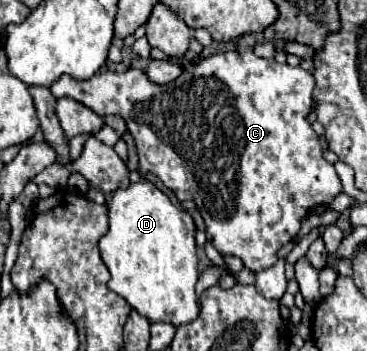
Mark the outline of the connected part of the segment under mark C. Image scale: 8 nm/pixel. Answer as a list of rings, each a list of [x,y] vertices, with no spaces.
[[[228,51],[228,53],[216,53],[212,57],[206,57],[206,59],[202,59],[196,65],[192,63],[192,65],[184,67],[182,75],[176,81],[168,83],[168,85],[156,85],[156,83],[148,81],[144,71],[128,69],[128,71],[122,71],[122,73],[118,73],[118,71],[100,71],[100,73],[92,75],[88,81],[72,81],[72,77],[60,77],[60,81],[56,81],[56,85],[50,87],[50,91],[54,93],[56,99],[72,97],[72,99],[84,103],[86,107],[90,107],[100,117],[106,117],[110,113],[112,115],[120,115],[126,121],[128,131],[132,133],[132,137],[136,141],[138,159],[140,159],[140,173],[144,175],[144,173],[152,171],[154,175],[158,175],[162,179],[162,183],[168,189],[174,191],[174,195],[180,201],[192,199],[196,203],[196,207],[200,209],[202,217],[204,217],[208,241],[222,255],[234,255],[234,257],[242,259],[244,267],[248,267],[254,273],[270,269],[278,261],[278,249],[298,235],[300,223],[302,223],[302,219],[308,215],[308,211],[312,207],[326,205],[336,195],[342,193],[340,177],[336,175],[334,165],[324,159],[320,137],[314,133],[312,125],[308,123],[308,113],[310,113],[310,107],[312,107],[312,89],[314,89],[314,77],[312,77],[312,73],[304,71],[300,65],[298,67],[290,67],[288,63],[278,63],[276,59],[260,59],[252,51],[244,51],[244,53]]]

